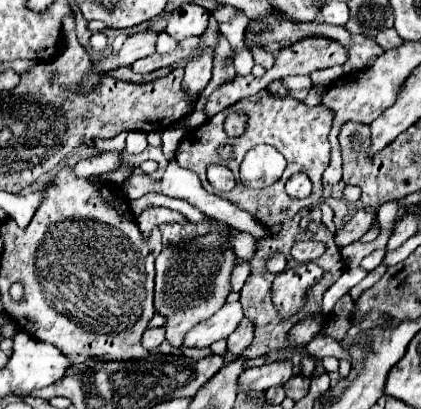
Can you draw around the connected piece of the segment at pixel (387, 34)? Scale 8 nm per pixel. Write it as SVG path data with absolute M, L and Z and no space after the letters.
M394 28L392 30L384 30L384 32L380 32L378 36L376 36L376 42L384 48L384 50L392 50L394 46L398 46L398 44L402 44L402 40L398 38L398 34L394 32Z

